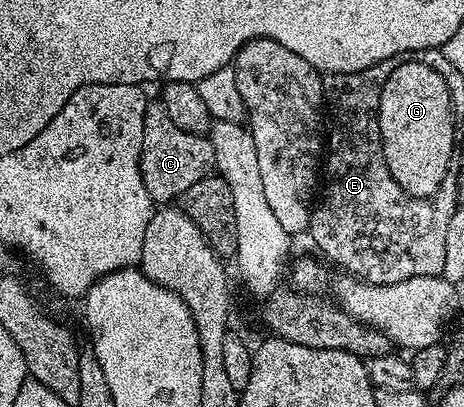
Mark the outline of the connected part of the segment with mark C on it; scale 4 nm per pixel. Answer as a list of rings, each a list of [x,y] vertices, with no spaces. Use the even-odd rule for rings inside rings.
[[[161,102],[146,103],[143,114],[143,142],[141,143],[141,177],[147,194],[155,202],[180,201],[183,190],[195,186],[199,178],[214,171],[216,154],[208,135],[179,130]]]

